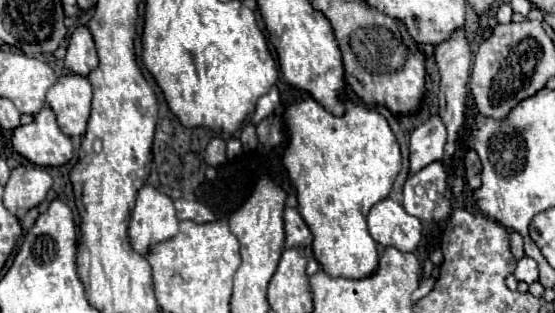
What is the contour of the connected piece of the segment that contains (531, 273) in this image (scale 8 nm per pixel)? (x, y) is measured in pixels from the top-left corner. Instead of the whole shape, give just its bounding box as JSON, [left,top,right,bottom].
[513,256,539,284]

